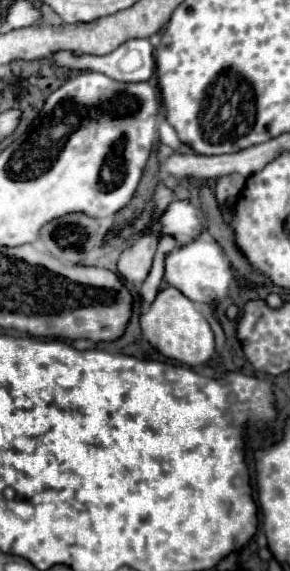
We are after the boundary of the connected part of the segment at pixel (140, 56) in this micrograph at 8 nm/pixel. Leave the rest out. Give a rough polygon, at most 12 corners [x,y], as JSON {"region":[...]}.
{"region":[[127,40],[105,56],[51,58],[67,68],[103,72],[119,82],[155,74],[153,46]]}

